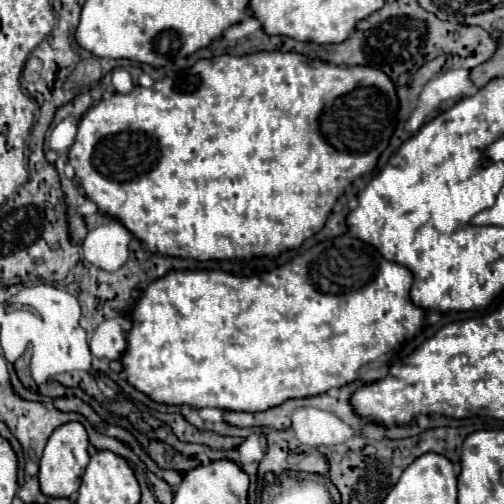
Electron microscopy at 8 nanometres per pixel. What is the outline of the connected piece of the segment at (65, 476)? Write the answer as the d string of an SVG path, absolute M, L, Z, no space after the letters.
M79 422L63 424L51 434L51 438L43 450L43 456L41 456L41 464L39 464L39 484L41 484L41 492L45 496L71 498L79 490L81 476L89 462L87 448L89 448L87 432Z

